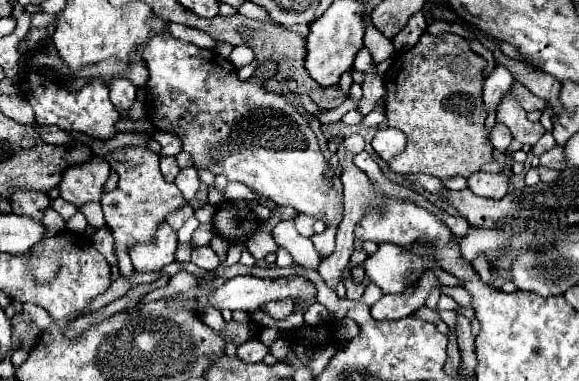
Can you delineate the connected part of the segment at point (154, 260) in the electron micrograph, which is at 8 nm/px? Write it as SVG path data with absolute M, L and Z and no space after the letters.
M164 221L158 227L158 233L154 235L154 241L148 241L148 243L142 243L142 245L136 245L134 249L130 249L134 269L136 271L158 271L160 267L174 261L176 245L178 245L176 233Z

